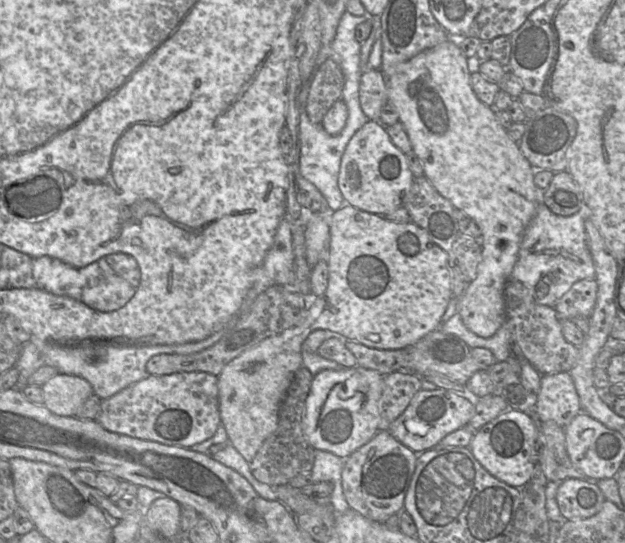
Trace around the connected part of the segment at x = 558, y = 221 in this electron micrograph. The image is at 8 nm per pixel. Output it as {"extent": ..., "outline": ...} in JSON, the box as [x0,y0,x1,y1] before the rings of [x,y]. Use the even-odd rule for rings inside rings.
{"extent":[510,203,595,307],"outline":[[[540,203],[534,218],[525,229],[510,278],[529,285],[535,292],[538,304],[555,307],[575,282],[595,278],[594,262],[586,242],[586,215],[586,205],[584,210],[574,215],[561,216]],[[544,276],[551,278],[551,285],[542,281]]]}

